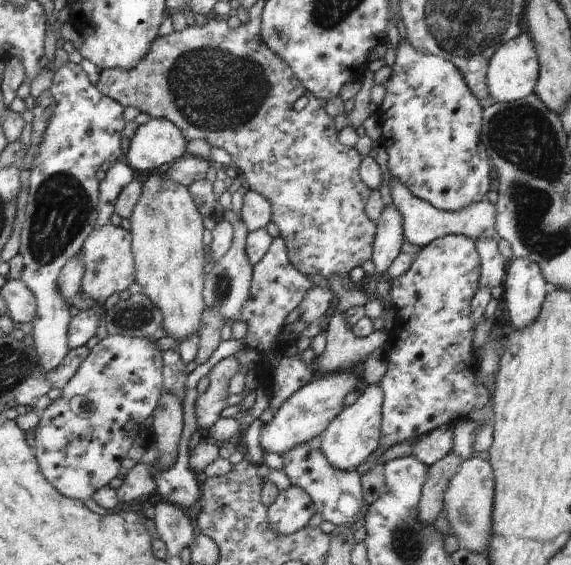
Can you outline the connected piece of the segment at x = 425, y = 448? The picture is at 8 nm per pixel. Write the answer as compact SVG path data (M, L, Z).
M444 424L432 430L417 445L412 445L412 456L427 466L436 463L436 460L442 459L452 450L454 428L453 424Z

